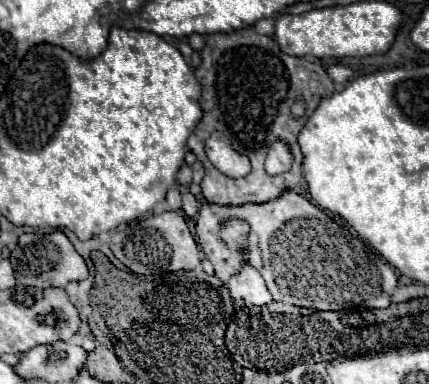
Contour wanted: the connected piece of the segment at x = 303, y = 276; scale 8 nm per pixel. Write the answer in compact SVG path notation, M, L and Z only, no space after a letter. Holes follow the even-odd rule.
M285 191L279 199L261 205L221 207L203 203L195 229L201 249L223 283L249 263L249 253L255 251L263 261L257 269L275 301L319 311L341 311L347 307L385 309L391 305L391 293L397 287L395 269L379 253L375 257L353 229L339 225L295 191ZM225 219L243 219L251 225L245 251L233 251L221 241L219 225Z

